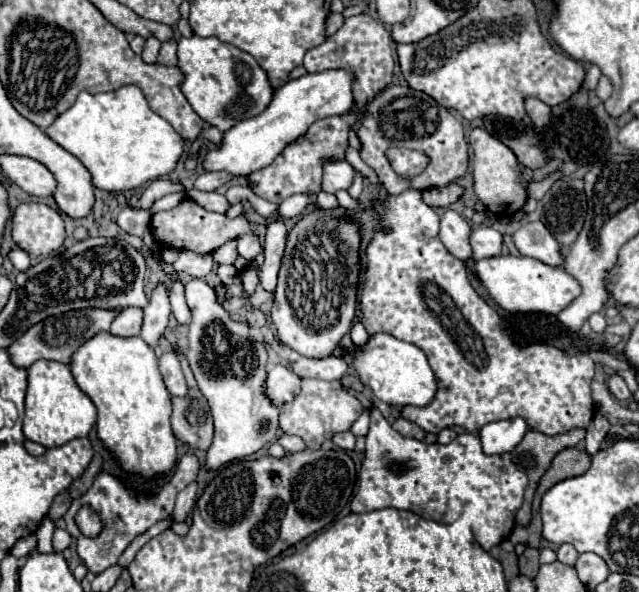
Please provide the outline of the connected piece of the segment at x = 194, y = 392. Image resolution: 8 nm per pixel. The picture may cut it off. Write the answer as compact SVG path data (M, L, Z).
M190 388L186 396L172 396L172 430L176 438L190 448L208 450L214 438L210 406L198 388Z

